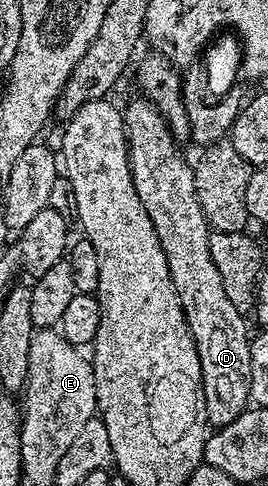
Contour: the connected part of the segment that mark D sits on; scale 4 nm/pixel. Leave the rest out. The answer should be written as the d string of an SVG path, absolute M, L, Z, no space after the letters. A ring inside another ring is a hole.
M136 96L126 107L122 107L123 127L127 133L127 155L131 165L133 184L137 188L137 196L141 196L141 204L145 204L145 212L149 212L149 220L153 220L153 228L165 252L169 264L169 276L173 280L173 288L181 300L181 308L185 312L185 320L191 329L203 372L203 395L207 408L207 420L212 427L220 428L237 420L251 402L251 338L247 334L247 326L243 323L244 315L233 308L233 300L225 296L225 284L221 284L221 272L217 272L217 264L213 264L213 256L209 252L209 240L212 231L209 229L205 212L198 202L197 190L194 187L194 172L190 161L183 159L179 151L180 143L167 125L166 120L157 111L153 103L143 96Z

